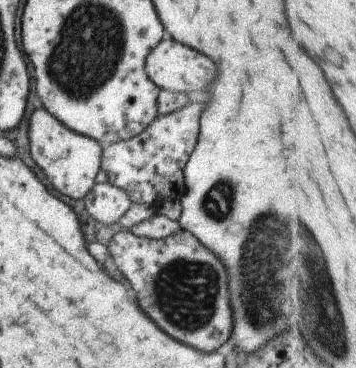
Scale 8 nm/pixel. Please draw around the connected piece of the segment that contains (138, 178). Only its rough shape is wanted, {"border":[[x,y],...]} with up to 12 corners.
{"border":[[202,103],[103,149],[108,182],[133,203],[184,193]]}

